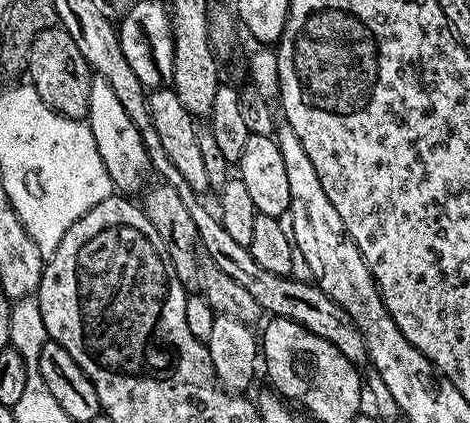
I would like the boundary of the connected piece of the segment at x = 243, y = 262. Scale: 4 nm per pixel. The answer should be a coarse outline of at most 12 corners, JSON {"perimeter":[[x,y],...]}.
{"perimeter":[[197,193],[185,204],[208,262],[262,312],[369,363],[363,333],[316,282],[267,273]]}

